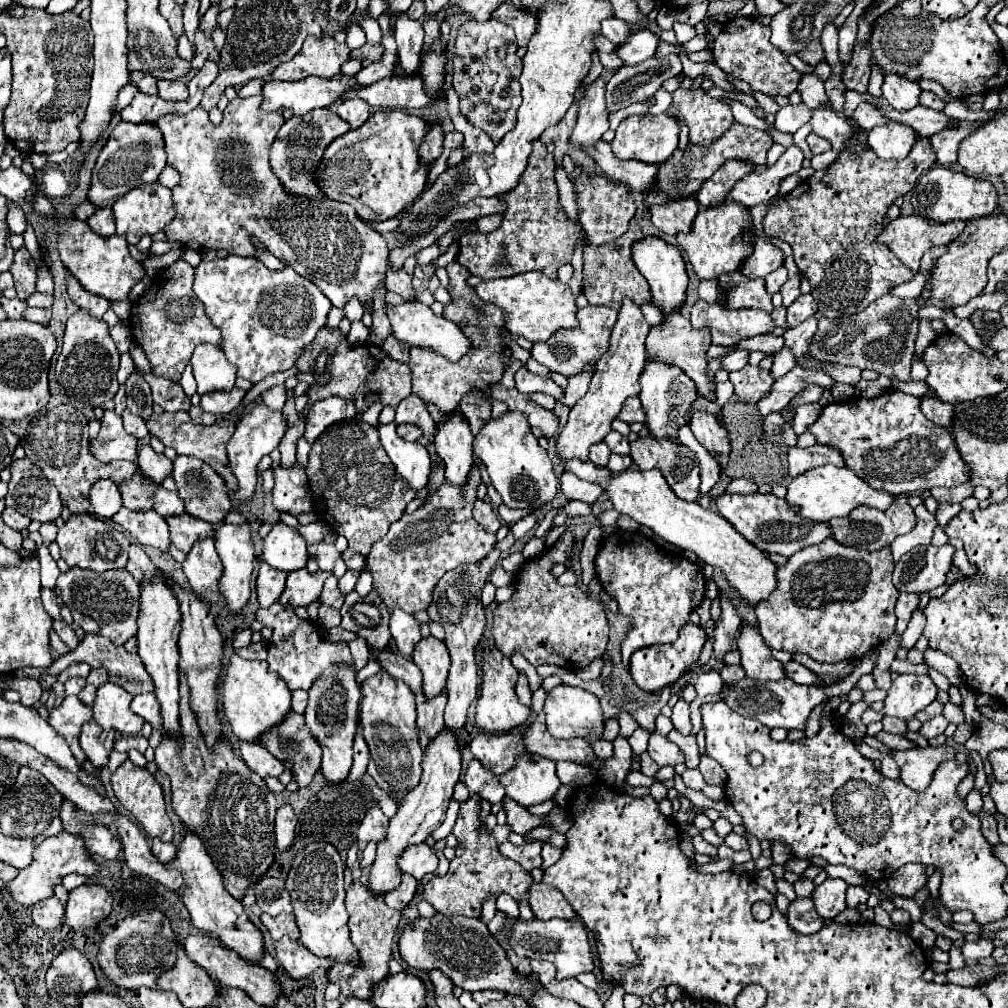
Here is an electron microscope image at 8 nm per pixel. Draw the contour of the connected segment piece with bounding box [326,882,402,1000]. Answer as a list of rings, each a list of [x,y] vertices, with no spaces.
[[[352,882],[350,888],[346,890],[346,910],[350,914],[348,920],[348,928],[350,928],[350,938],[352,944],[358,948],[358,964],[354,962],[334,962],[330,970],[326,972],[328,982],[334,982],[340,986],[342,996],[350,998],[370,998],[370,986],[374,986],[374,982],[382,982],[382,978],[386,978],[390,974],[388,962],[392,958],[392,944],[398,938],[398,926],[400,926],[400,918],[402,912],[400,910],[390,910],[390,906],[386,906],[384,896],[374,894],[368,886],[360,884],[360,882]]]

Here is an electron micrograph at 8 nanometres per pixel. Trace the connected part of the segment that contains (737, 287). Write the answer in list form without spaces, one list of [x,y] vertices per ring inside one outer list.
[[[724,274],[720,278],[720,286],[728,288],[728,308],[762,308],[766,312],[774,310],[772,298],[766,292],[764,280],[756,278],[756,280],[748,280],[742,274]]]

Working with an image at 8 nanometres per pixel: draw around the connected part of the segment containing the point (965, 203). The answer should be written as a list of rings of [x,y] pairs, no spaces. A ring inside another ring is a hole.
[[[934,166],[930,172],[922,174],[916,186],[912,190],[910,204],[916,212],[922,211],[922,218],[930,222],[952,222],[952,220],[970,220],[988,216],[996,208],[996,188],[986,182],[972,176],[966,176],[962,172],[954,172],[950,168]]]

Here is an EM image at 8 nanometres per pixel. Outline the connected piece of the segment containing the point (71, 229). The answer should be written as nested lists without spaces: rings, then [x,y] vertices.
[[[68,220],[60,226],[60,242],[58,242],[60,258],[64,266],[70,270],[74,278],[92,294],[104,296],[108,300],[128,300],[130,290],[138,284],[146,270],[144,266],[130,256],[126,238],[114,234],[114,238],[102,238],[90,230],[90,226],[82,220]]]

